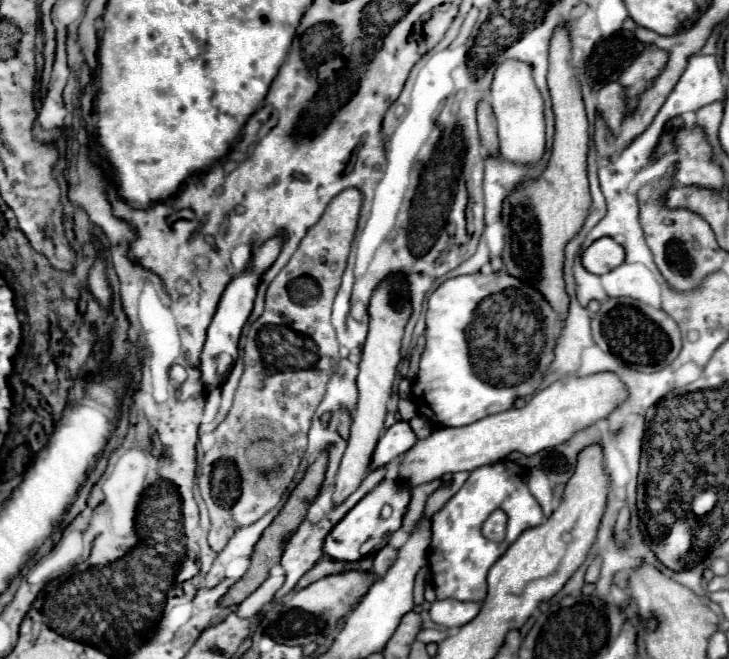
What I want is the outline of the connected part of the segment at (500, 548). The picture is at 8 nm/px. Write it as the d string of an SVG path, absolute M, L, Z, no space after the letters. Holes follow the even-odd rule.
M510 460L482 466L470 474L466 484L446 502L442 510L432 516L432 544L430 544L430 572L432 586L436 590L436 600L456 598L482 602L488 594L486 576L492 564L506 552L506 548L528 528L542 524L544 514L536 498L528 490L528 480L524 480L528 470ZM502 508L510 518L510 528L504 542L492 542L484 538L482 524L494 512Z

